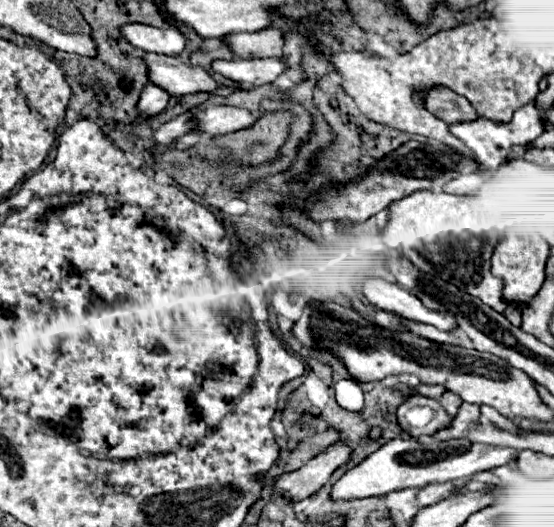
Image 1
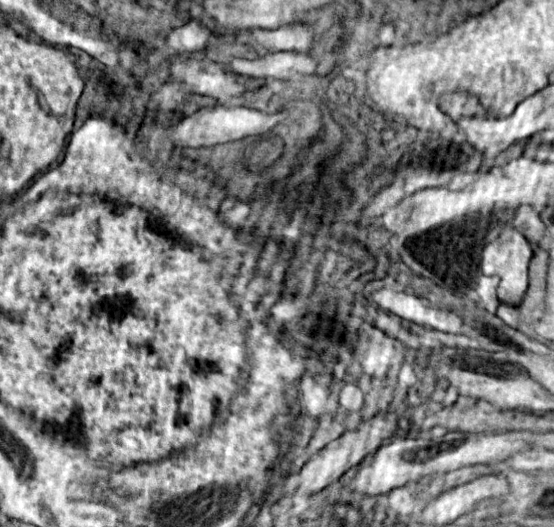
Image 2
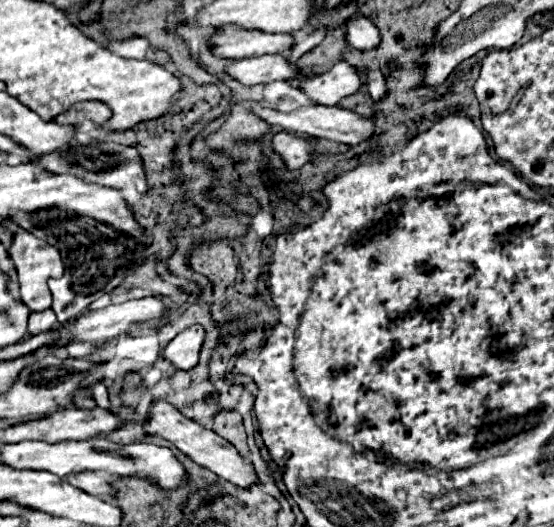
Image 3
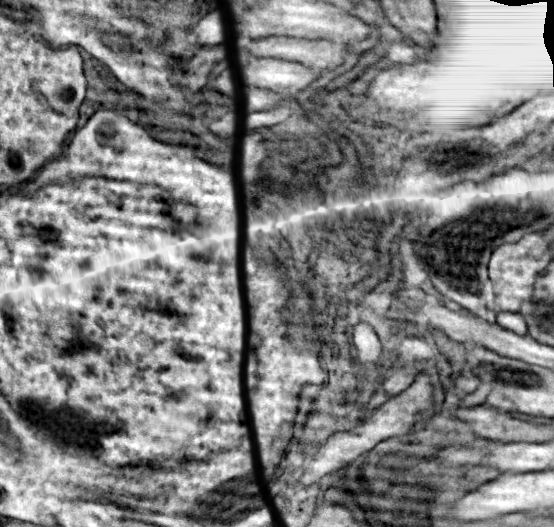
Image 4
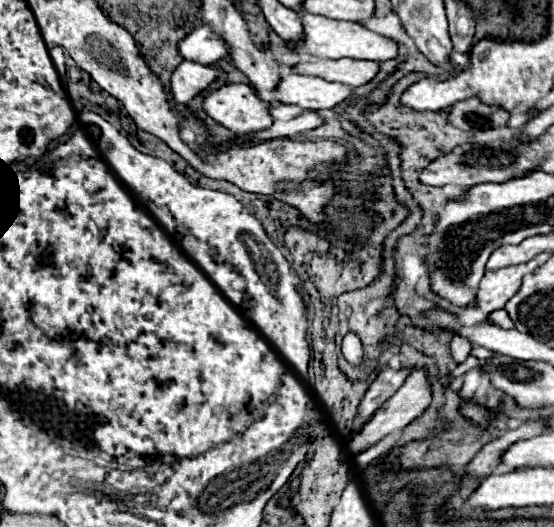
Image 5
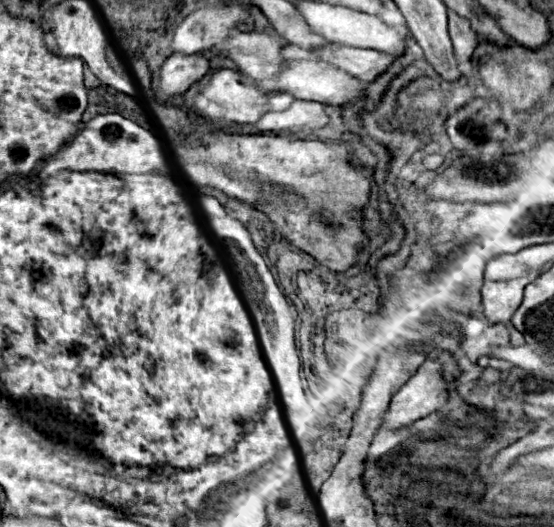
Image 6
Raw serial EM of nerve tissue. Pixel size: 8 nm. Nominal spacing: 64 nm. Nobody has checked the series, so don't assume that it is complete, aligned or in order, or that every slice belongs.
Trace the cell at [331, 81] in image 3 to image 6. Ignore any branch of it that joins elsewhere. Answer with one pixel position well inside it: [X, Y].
[228, 96]

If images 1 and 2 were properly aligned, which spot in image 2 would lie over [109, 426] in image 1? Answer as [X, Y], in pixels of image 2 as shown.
[109, 428]

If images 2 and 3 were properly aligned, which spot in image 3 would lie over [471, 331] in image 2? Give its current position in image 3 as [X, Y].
[83, 335]

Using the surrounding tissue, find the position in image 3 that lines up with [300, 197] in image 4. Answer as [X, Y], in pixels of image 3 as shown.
[231, 192]

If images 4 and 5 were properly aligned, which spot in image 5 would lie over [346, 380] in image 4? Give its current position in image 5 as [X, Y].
[333, 391]

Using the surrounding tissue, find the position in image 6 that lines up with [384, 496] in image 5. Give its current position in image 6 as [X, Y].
[396, 490]

